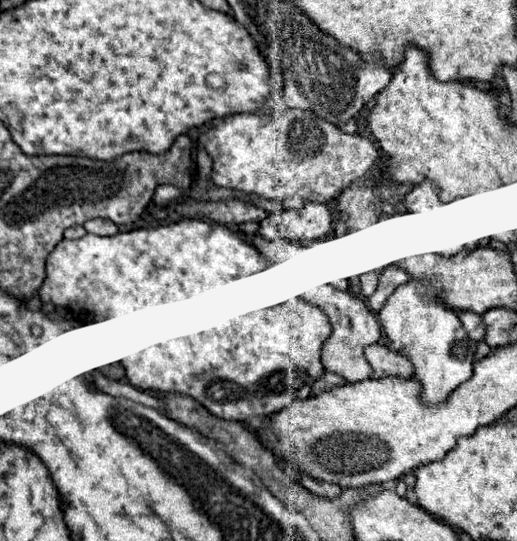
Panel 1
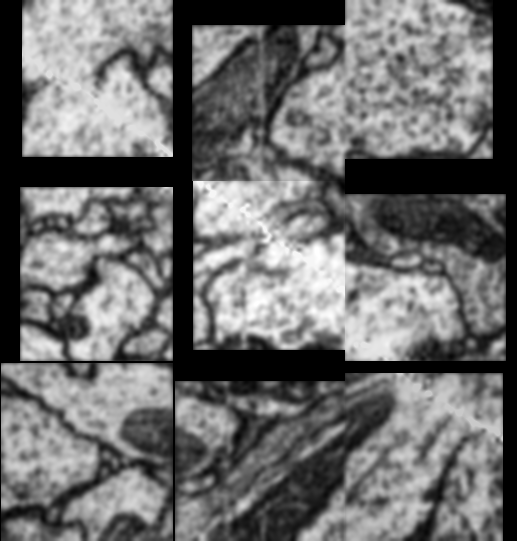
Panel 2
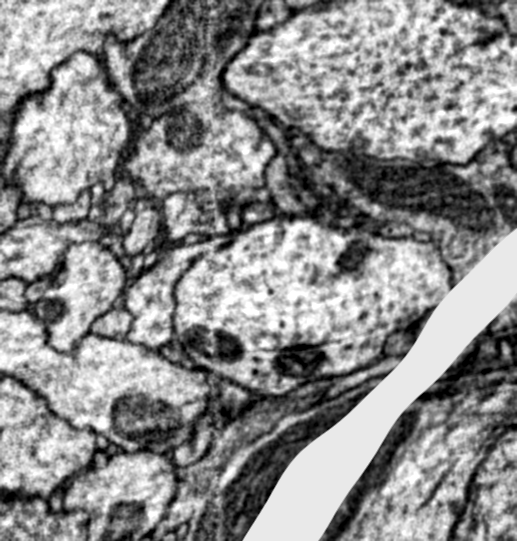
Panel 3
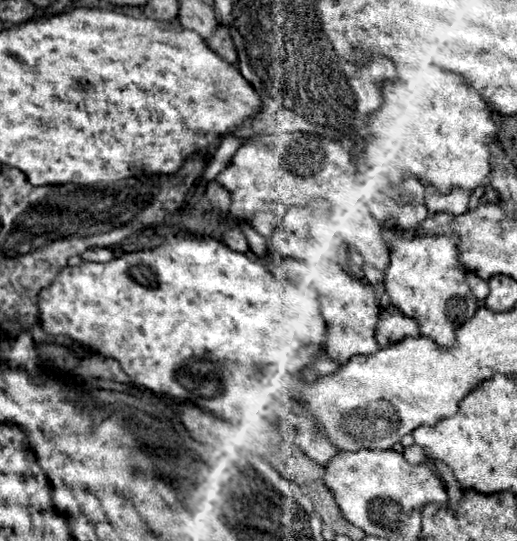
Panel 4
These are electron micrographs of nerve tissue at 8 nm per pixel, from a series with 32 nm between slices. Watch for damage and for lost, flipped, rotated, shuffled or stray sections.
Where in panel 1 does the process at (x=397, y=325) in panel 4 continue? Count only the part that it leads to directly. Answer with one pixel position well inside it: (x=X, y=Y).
(x=385, y=364)

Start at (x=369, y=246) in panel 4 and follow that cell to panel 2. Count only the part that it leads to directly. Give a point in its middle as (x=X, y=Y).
(x=167, y=229)

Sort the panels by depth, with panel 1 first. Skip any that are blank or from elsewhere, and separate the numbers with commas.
1, 2, 3, 4

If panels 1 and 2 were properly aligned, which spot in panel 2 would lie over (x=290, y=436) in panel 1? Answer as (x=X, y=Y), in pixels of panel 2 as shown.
(x=226, y=436)

